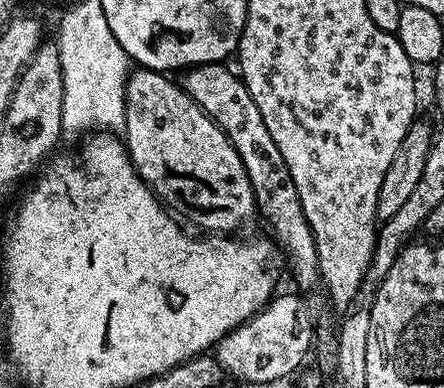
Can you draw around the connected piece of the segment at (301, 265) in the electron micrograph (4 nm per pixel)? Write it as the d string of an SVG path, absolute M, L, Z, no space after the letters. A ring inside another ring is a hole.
M225 63L195 64L185 69L181 77L182 88L208 113L220 126L220 130L230 139L240 159L244 162L257 204L257 215L266 219L271 228L277 247L286 251L286 260L294 271L294 280L302 288L310 288L319 283L318 251L312 230L308 226L308 218L304 218L304 210L300 206L300 194L296 194L296 182L292 182L292 174L288 174L288 162L284 162L284 154L272 142L272 134L268 134L268 126L264 126L264 117L260 114L256 102L252 102L252 94L248 94L248 86L241 75L233 67L225 68Z

